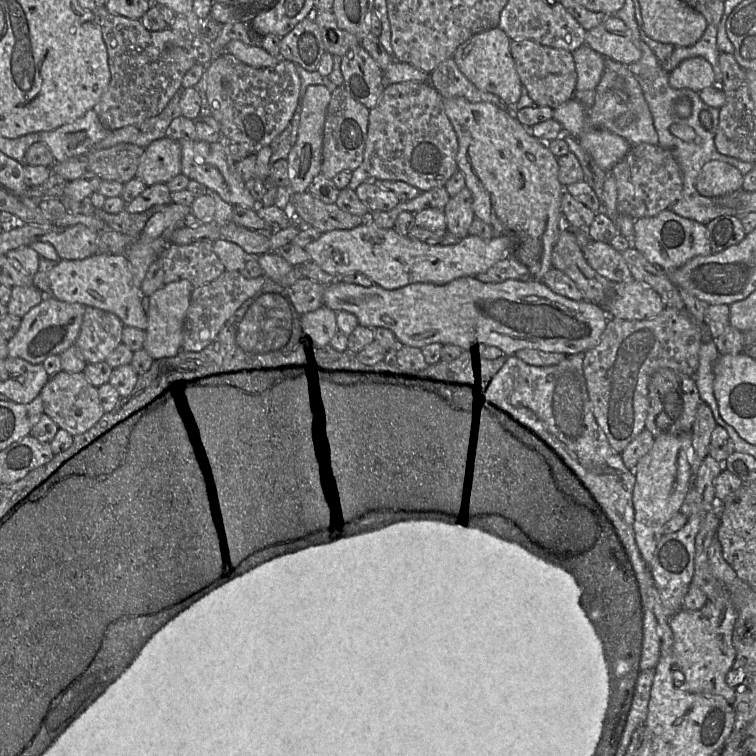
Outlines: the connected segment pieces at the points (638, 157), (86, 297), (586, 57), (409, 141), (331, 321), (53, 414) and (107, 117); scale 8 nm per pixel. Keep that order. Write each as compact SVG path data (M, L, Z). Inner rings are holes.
M633 145L611 173L617 186L616 210L619 215L629 216L634 220L655 216L669 209L682 196L682 171L672 153L659 145Z
M97 253L82 260L59 260L49 272L51 295L69 304L82 304L115 314L126 327L145 331L148 318L141 303L141 290L134 285L125 254Z
M582 45L571 53L577 73L576 89L596 90L604 72L605 58L587 45Z
M401 82L387 85L375 107L369 111L369 122L362 166L369 179L403 181L421 192L444 187L458 170L458 141L446 115L443 97L428 82Z
M322 306L300 317L305 337L319 345L328 345L337 333L336 312Z
M62 370L49 378L39 395L44 414L72 436L88 431L104 414L98 397L98 388L93 386L83 373L68 373Z
M106 7L91 11L107 47L111 80L94 106L101 123L109 130L140 124L159 115L182 87L182 79L196 63L196 51L170 28L149 31L140 20L111 14Z

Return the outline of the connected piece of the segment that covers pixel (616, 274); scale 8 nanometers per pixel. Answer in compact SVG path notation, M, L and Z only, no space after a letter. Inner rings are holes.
M590 240L582 252L585 260L599 275L613 282L630 282L633 279L622 254L609 243Z

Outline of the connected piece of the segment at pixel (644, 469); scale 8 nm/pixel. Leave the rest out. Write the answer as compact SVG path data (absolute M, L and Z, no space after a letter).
M691 433L661 434L654 437L649 452L639 459L633 473L635 484L632 492L634 506L633 529L635 541L643 560L650 565L663 534L665 523L681 509L685 497L693 485L689 463Z

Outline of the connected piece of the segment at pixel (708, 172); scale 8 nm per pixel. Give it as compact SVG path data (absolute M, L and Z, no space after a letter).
M712 160L703 165L696 181L695 188L704 197L719 197L742 190L743 174L734 166Z

